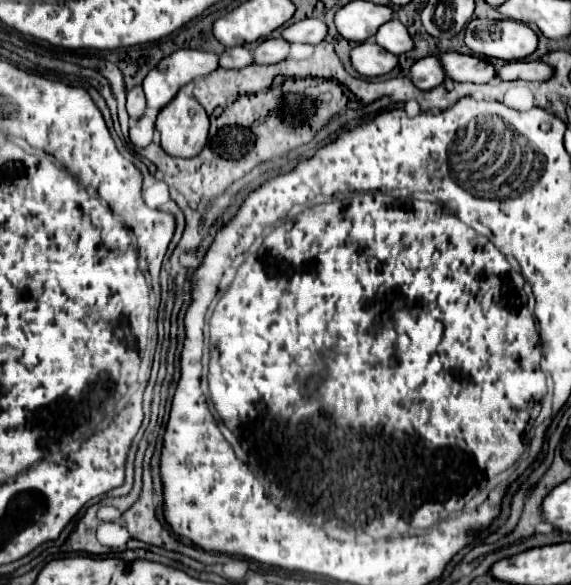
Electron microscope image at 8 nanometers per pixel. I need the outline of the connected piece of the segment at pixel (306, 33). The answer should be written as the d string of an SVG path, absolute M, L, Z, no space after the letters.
M305 18L289 28L285 28L283 38L287 42L305 42L305 44L319 44L327 36L327 24L319 18Z

